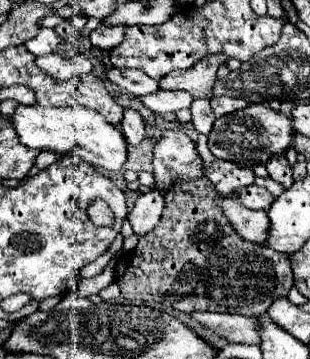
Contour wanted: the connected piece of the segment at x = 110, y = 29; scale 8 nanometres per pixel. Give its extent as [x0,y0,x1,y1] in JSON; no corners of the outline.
[89,25,127,51]

